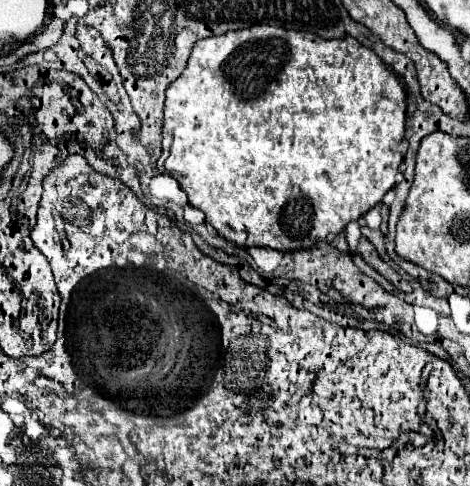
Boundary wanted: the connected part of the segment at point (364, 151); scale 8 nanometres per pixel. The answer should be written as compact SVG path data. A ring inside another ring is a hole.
M252 25L246 29L238 29L238 31L228 31L224 35L218 37L208 37L202 39L194 45L192 55L188 59L188 65L184 69L184 73L168 87L166 91L166 109L164 109L164 141L170 143L166 159L162 161L162 167L166 173L176 175L180 187L188 193L188 201L192 207L200 209L206 215L206 223L210 223L226 241L236 243L238 247L270 247L270 249L278 249L278 251L296 251L296 249L310 249L314 245L318 245L320 241L326 241L328 237L342 233L342 229L350 223L360 219L368 209L372 209L374 205L378 205L382 201L382 197L396 185L396 175L400 171L400 163L402 163L402 153L398 151L398 145L404 141L406 137L406 91L402 89L396 73L392 69L388 69L388 65L384 65L384 61L368 47L364 47L362 43L358 43L354 37L344 37L344 39L322 39L314 33L308 31L292 31L292 29L282 29L282 27L270 27L270 25Z

